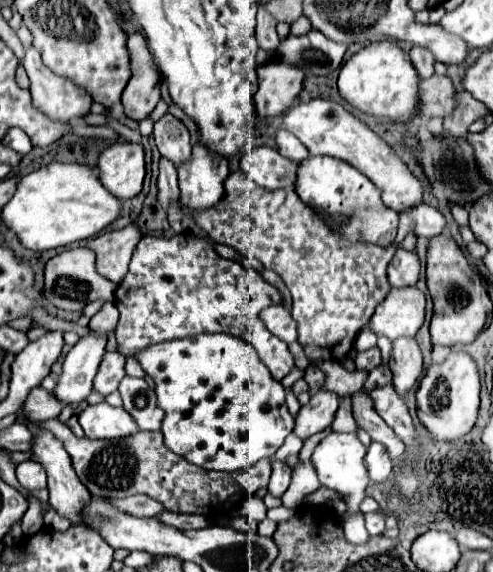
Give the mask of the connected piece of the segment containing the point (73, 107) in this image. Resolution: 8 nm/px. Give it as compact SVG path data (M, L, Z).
M28 45L24 47L24 59L22 59L22 67L26 69L28 77L30 77L30 93L32 93L32 105L36 109L40 109L42 113L46 113L50 119L58 119L58 121L70 121L70 119L80 119L88 113L90 109L90 95L82 89L82 87L76 87L70 79L64 79L64 77L58 77L56 73L48 71L48 67L44 67L42 59L40 59L40 53Z

